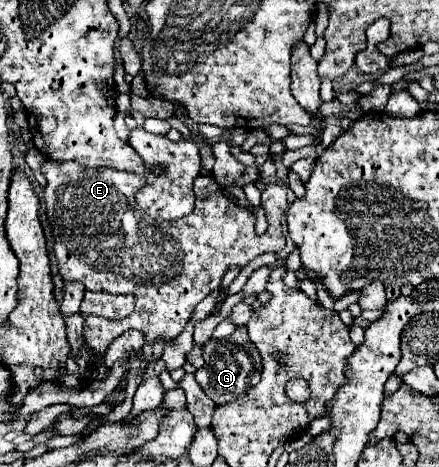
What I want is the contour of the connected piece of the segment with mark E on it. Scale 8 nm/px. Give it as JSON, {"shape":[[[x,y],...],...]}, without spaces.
{"shape":[[[46,160],[42,164],[42,174],[48,184],[44,188],[46,216],[54,234],[54,256],[58,260],[58,274],[64,282],[80,282],[90,292],[112,292],[112,294],[134,294],[136,308],[134,314],[123,320],[108,322],[101,316],[88,315],[84,318],[84,342],[88,348],[104,354],[110,342],[122,336],[126,330],[140,330],[144,334],[146,344],[166,342],[176,338],[186,322],[190,320],[194,306],[202,302],[210,292],[218,290],[222,284],[222,276],[228,268],[238,266],[244,268],[250,260],[264,252],[280,252],[284,248],[284,236],[280,228],[280,220],[288,210],[286,188],[278,184],[270,184],[262,192],[262,206],[268,218],[268,230],[262,236],[256,236],[254,224],[256,216],[248,210],[236,206],[216,180],[210,174],[200,174],[194,180],[196,206],[194,210],[176,220],[176,222],[156,222],[148,218],[134,200],[134,192],[144,186],[144,180],[134,172],[112,170],[112,168],[86,168],[76,162],[56,162]]]}

